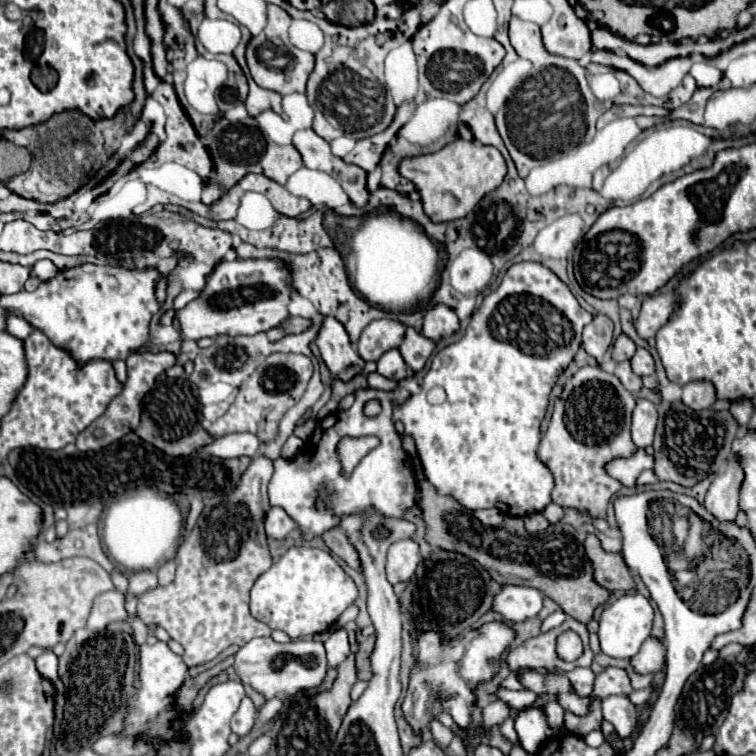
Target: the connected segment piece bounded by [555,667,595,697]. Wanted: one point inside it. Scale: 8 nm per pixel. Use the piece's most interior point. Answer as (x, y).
(581, 679)

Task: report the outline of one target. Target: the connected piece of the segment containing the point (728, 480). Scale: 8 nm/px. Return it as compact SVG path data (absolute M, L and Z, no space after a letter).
M729 459L725 473L715 479L705 495L703 507L719 521L733 523L739 511L739 487L743 481L743 469L737 459Z

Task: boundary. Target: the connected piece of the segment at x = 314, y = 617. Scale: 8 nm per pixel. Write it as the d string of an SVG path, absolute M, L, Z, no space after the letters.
M291 547L279 561L271 565L269 571L265 571L255 581L251 589L251 615L267 623L271 629L281 629L291 639L299 639L329 629L337 621L337 617L355 601L355 597L357 597L357 587L353 579L341 569L341 565L327 551L313 547Z

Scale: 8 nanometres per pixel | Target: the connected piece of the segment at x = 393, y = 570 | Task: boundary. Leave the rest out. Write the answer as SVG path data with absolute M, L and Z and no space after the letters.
M403 539L393 543L387 551L387 565L385 565L389 583L395 585L401 581L409 581L419 563L421 555L419 555L419 545L415 541Z

